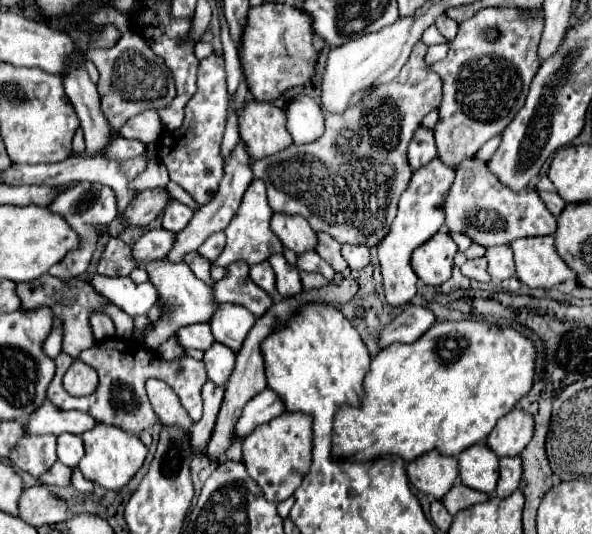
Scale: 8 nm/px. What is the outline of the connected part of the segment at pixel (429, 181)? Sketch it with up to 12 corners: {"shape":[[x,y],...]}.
{"shape":[[454,169],[414,171],[376,247],[386,299],[416,295],[410,255],[444,225]]}

